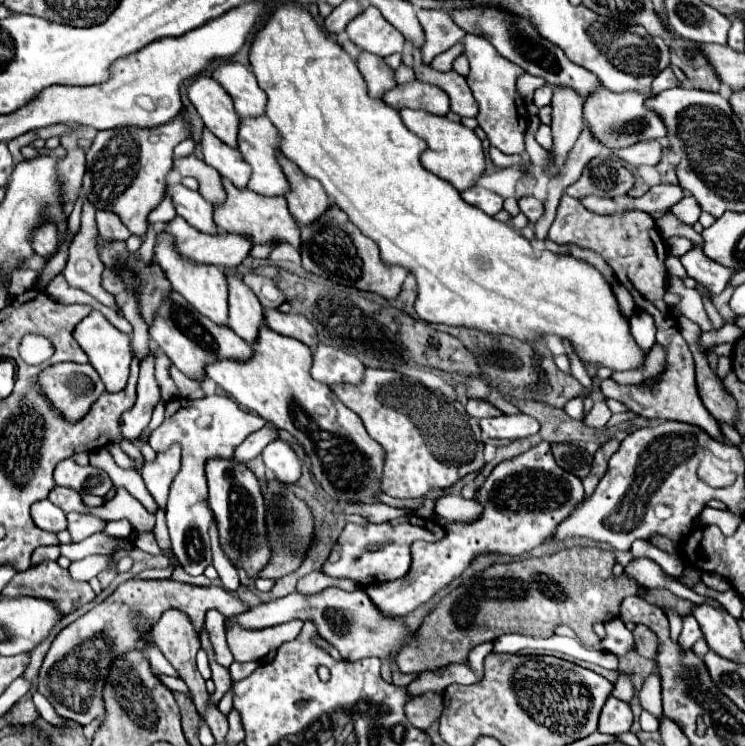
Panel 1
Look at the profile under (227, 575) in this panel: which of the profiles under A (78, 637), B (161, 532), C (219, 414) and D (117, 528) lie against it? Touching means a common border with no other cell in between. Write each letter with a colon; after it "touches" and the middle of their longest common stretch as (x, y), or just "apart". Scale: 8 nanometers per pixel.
A: touches (227, 590)
B: apart
C: touches (210, 542)
D: apart

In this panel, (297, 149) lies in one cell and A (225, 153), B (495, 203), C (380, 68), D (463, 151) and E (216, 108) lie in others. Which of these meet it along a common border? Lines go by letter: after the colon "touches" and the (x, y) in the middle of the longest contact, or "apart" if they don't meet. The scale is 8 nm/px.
A: apart
B: touches (475, 206)
C: touches (365, 80)
D: touches (424, 152)
E: apart

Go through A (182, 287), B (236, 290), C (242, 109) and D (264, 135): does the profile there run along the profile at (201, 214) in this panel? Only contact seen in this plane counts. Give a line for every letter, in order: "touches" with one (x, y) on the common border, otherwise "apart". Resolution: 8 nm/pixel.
A: apart
B: apart
C: apart
D: apart

